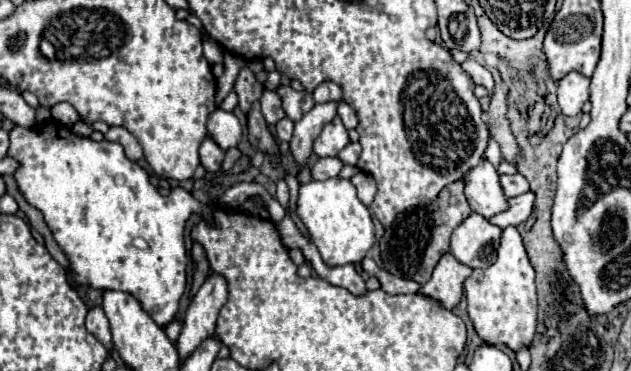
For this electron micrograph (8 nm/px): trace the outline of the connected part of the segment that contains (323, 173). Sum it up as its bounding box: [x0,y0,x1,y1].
[310,158,344,180]

